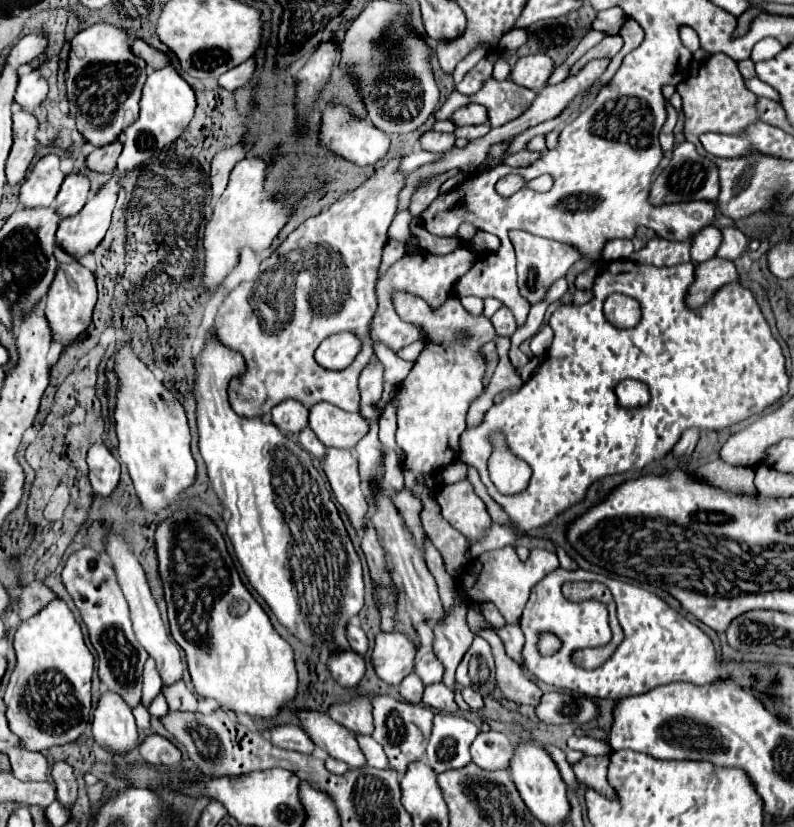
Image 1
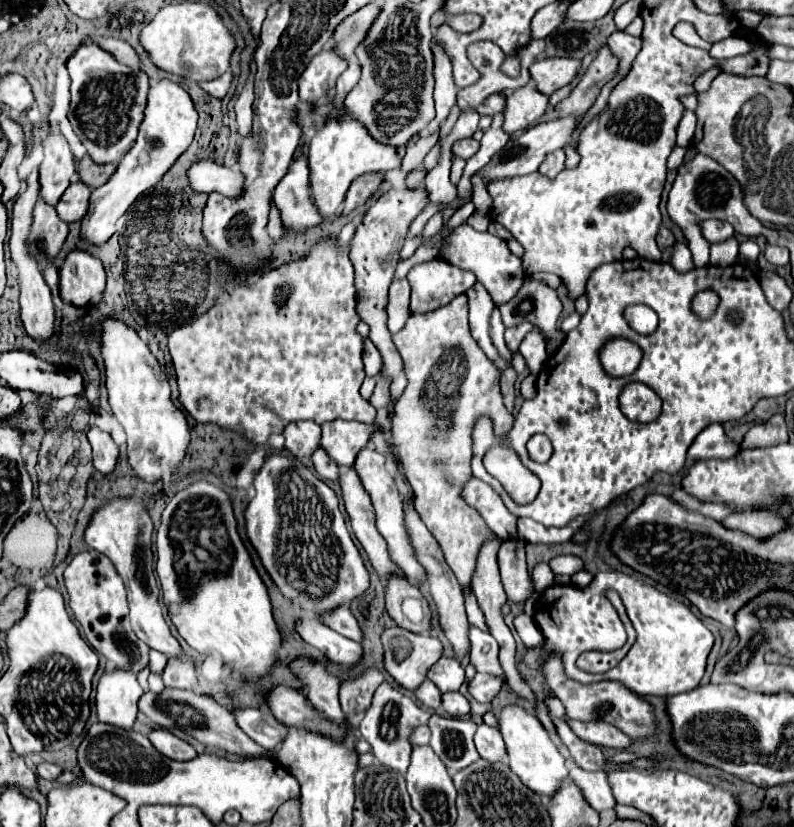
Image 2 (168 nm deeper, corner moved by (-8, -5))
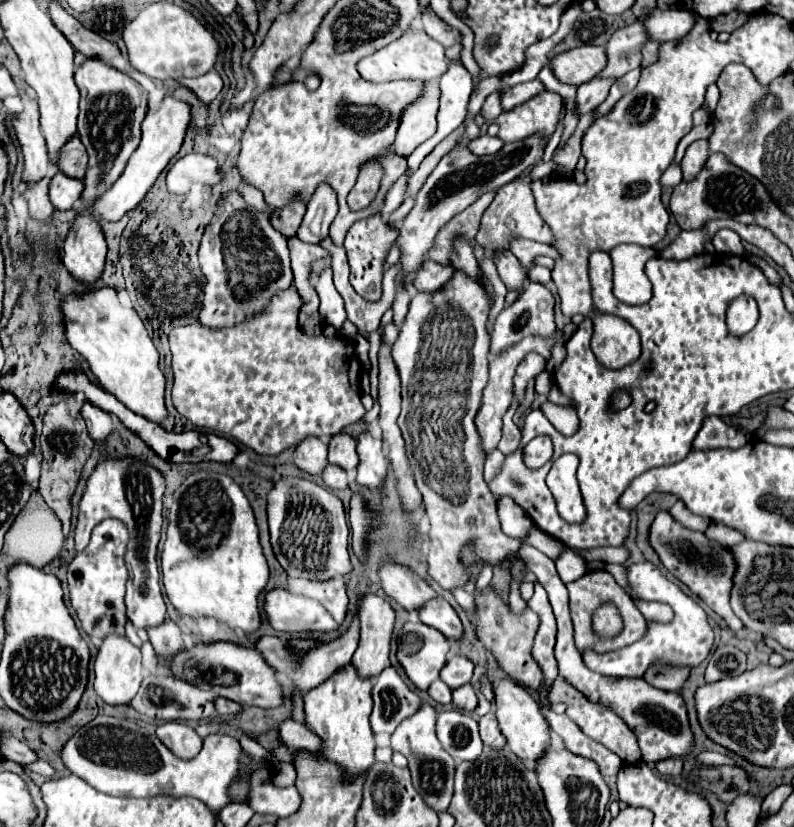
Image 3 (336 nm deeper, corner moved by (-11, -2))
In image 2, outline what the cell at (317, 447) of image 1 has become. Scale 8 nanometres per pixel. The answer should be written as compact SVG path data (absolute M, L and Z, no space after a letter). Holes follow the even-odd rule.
M318 449L316 455L312 455L312 463L314 463L318 477L322 477L324 481L338 481L340 479L340 467L322 449Z

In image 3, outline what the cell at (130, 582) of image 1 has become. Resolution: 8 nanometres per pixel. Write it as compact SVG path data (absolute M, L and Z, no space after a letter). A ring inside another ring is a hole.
M135 460L101 462L87 480L87 488L79 504L79 520L75 526L77 552L87 548L91 530L101 520L117 518L127 526L129 530L129 544L125 554L125 564L129 570L127 596L125 596L127 618L135 628L143 628L143 630L159 626L167 620L165 602L159 584L159 566L157 566L157 544L159 544L161 524L163 524L163 516L161 516L163 490L165 490L163 476L149 464L137 464Z

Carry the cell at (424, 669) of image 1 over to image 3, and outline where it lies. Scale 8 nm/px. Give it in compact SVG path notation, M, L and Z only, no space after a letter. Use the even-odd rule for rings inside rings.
M453 656L441 670L441 680L447 682L451 688L469 684L473 676L473 662L465 656Z

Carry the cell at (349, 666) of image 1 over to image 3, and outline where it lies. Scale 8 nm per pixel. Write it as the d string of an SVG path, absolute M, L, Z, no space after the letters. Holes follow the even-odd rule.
M273 590L265 596L265 612L269 624L283 634L301 634L301 632L337 632L339 624L331 620L329 612L315 604L315 600L307 600L303 596L295 596L287 590Z

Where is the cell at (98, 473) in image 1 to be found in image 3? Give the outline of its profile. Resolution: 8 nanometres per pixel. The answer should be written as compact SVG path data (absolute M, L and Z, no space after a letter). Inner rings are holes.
M85 404L81 414L83 414L83 420L87 424L91 440L97 442L97 444L105 442L107 436L113 432L113 420L111 420L111 416L107 412L95 408L93 404Z

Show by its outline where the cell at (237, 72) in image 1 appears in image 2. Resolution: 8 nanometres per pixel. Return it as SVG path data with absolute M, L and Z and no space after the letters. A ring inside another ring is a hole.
M224 73L224 75L218 77L218 79L212 79L212 81L208 81L208 83L200 83L200 87L202 87L208 95L212 95L212 97L216 97L216 99L222 99L222 97L228 93L230 83L232 83L232 73Z

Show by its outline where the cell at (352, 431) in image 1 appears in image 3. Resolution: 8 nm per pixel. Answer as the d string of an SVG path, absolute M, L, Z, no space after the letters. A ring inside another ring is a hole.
M339 432L329 440L329 462L341 466L343 470L353 470L359 462L357 458L357 440L347 434Z

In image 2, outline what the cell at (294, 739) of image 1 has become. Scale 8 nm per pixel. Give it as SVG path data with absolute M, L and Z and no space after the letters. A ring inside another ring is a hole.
M244 707L244 709L236 709L234 717L238 727L242 727L242 731L264 749L276 749L278 743L284 741L288 731L268 711Z

